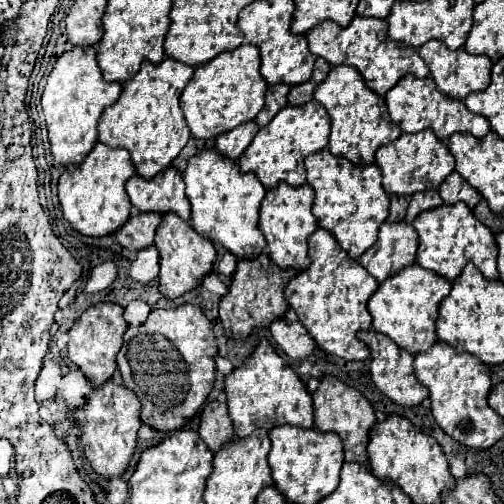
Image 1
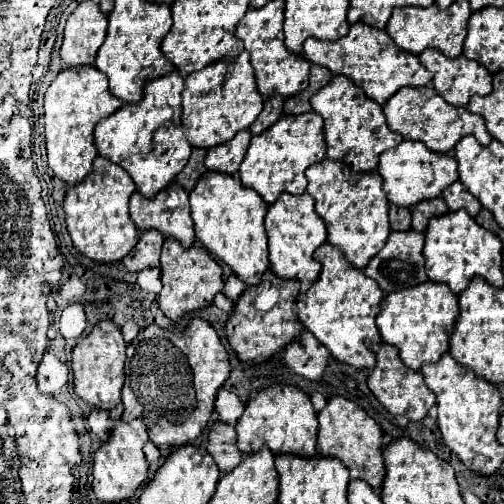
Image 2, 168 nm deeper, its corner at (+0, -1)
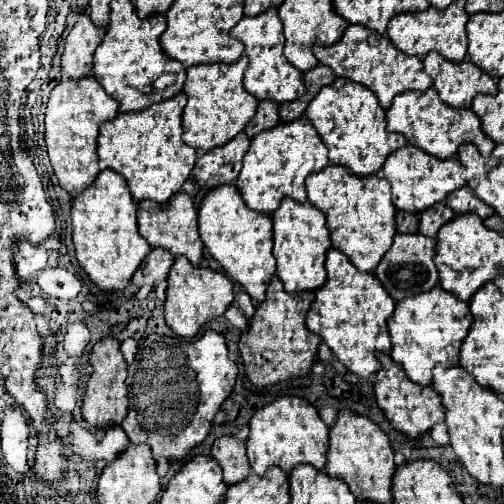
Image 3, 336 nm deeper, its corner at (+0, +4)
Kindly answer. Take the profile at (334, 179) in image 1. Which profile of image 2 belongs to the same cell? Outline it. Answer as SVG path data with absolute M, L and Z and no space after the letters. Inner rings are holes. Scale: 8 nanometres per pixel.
M321 160L307 168L307 192L315 200L315 210L327 226L327 240L337 246L355 268L365 268L369 260L385 246L389 228L389 202L383 192L383 180L377 172L353 172L347 164Z

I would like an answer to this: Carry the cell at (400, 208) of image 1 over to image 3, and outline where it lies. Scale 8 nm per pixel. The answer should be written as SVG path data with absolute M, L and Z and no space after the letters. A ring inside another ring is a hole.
M397 211L395 221L397 221L399 233L419 233L419 215L409 215L409 213Z

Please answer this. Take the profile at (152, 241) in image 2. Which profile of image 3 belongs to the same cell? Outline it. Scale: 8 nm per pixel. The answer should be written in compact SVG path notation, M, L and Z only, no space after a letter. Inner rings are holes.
M151 249L145 263L137 269L137 275L133 275L133 285L153 287L159 281L165 281L169 277L169 269L173 267L173 255L169 255L163 249Z

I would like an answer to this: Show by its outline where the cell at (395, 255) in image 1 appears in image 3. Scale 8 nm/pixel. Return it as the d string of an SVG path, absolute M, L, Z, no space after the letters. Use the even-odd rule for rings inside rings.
M397 233L391 249L385 253L385 257L381 259L381 263L377 265L377 269L373 273L377 275L381 285L387 289L387 293L395 301L431 291L433 287L439 285L439 273L437 273L437 267L435 267L435 261L433 261L435 247L437 247L437 239L429 239L421 233L417 233L417 235Z

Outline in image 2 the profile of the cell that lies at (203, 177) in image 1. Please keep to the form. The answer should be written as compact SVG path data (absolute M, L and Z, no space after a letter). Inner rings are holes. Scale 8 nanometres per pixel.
M205 172L195 188L189 192L189 206L191 218L195 222L195 236L197 240L215 256L219 256L231 270L245 282L245 284L259 284L263 272L269 268L269 252L267 252L267 234L265 234L265 212L267 202L253 190L241 184L237 174L223 174L223 172Z

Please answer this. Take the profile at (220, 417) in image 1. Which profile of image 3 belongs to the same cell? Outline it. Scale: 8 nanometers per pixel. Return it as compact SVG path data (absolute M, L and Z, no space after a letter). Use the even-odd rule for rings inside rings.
M237 437L217 439L211 449L211 455L221 465L223 479L227 485L235 485L235 483L243 481L251 471L247 453L245 453L245 443Z

